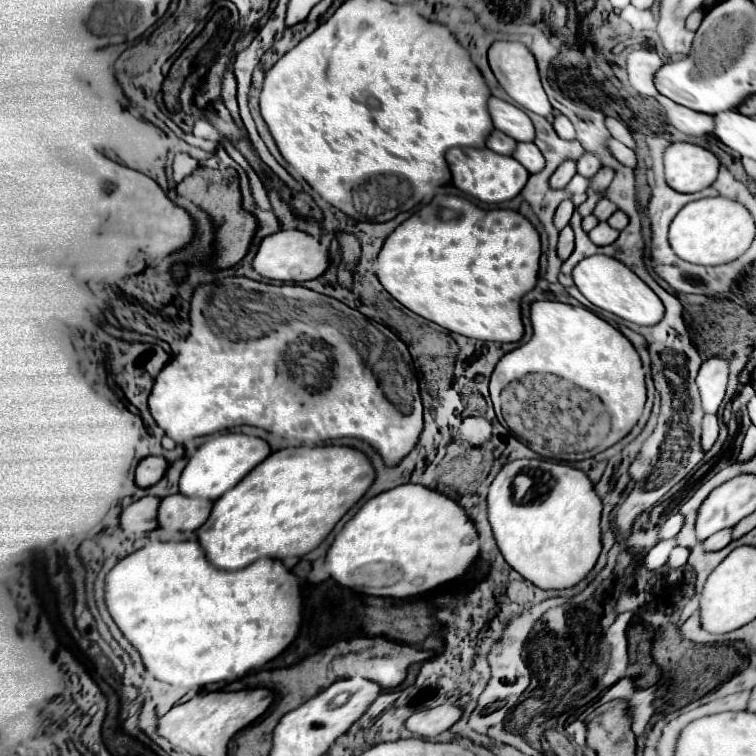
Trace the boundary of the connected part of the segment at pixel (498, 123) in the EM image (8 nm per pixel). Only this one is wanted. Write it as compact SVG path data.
M491 97L489 113L491 113L495 129L503 131L505 135L513 137L515 141L533 141L535 139L533 123L527 117L527 113L521 111L519 107L515 107L507 101L501 101L497 97Z

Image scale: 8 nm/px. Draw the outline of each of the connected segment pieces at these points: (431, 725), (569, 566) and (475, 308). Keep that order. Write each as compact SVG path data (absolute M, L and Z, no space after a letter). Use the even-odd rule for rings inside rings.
M439 705L411 715L405 725L419 737L437 737L439 733L451 729L461 719L461 715L463 711L457 705Z
M519 459L519 461L507 463L501 469L501 473L495 477L495 481L489 487L487 503L489 503L489 523L493 527L495 541L505 561L523 579L537 583L537 587L543 587L543 589L569 589L569 587L575 587L579 581L583 581L589 575L589 571L595 567L603 547L601 545L603 505L593 489L593 483L589 485L589 477L583 471L563 463L545 461L545 459ZM525 471L533 479L533 487L529 495L517 501L513 495L513 479Z
M437 195L385 239L377 257L377 277L401 305L453 333L481 341L515 343L523 337L521 297L537 283L539 257L539 233L521 213L513 209L485 211L465 197Z

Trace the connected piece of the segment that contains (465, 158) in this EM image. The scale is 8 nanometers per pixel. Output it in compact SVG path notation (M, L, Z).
M455 147L447 151L447 163L453 175L453 185L483 203L503 203L517 197L529 179L529 173L521 167L519 161L507 155L499 155L491 149Z

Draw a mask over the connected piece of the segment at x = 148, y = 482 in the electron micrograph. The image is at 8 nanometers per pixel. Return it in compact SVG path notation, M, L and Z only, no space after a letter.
M145 457L137 467L135 483L139 487L151 487L151 485L155 485L163 479L167 469L169 469L167 459L163 459L163 457Z

